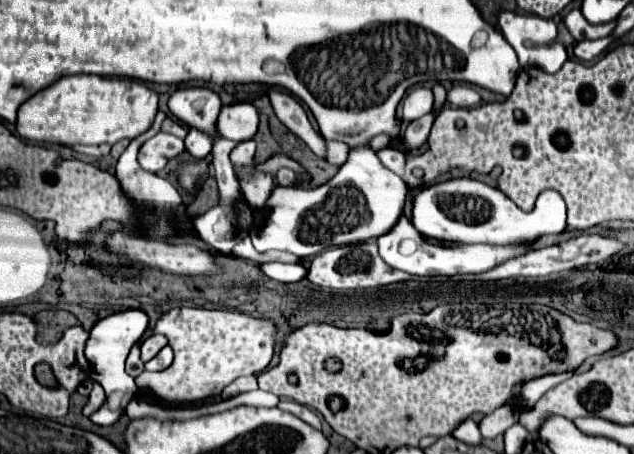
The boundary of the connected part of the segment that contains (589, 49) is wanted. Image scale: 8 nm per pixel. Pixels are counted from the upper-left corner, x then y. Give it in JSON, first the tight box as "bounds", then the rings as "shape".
{"bounds":[574,37,610,61],"shape":[[[610,37],[604,39],[596,39],[596,41],[580,41],[574,45],[574,55],[582,61],[592,61],[594,57],[598,57],[606,47],[610,45]]]}

